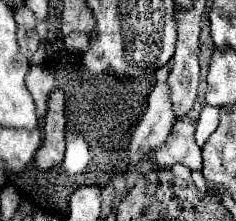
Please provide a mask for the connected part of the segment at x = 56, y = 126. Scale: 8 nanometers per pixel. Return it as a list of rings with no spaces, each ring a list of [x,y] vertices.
[[[55,89],[47,101],[47,117],[45,117],[45,141],[35,155],[37,169],[51,169],[63,163],[65,155],[65,115],[63,115],[63,91]]]

